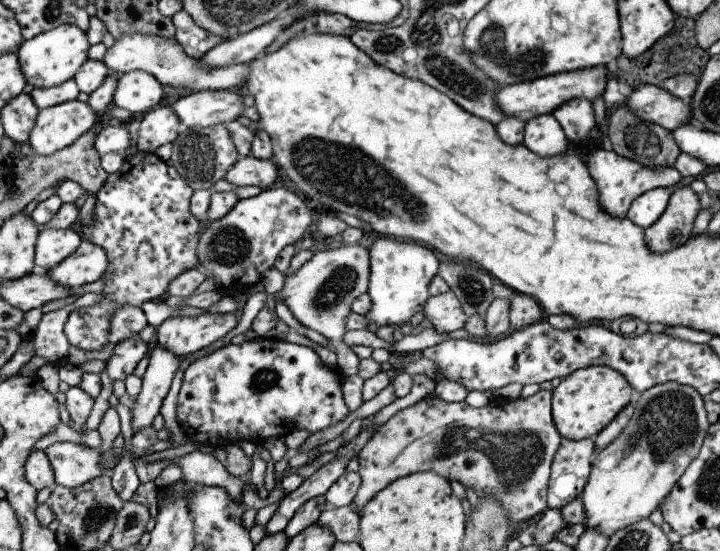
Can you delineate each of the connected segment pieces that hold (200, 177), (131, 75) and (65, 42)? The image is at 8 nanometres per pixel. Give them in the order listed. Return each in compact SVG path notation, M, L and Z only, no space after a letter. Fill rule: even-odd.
M224 124L212 127L186 127L182 128L179 136L171 143L170 160L177 174L182 176L186 185L192 191L199 189L209 190L217 180L224 178L224 174L239 160L239 156L230 134Z
M135 69L118 74L111 105L125 108L131 116L147 112L164 96L162 84L147 71Z
M68 24L57 25L55 28L22 41L16 54L27 89L52 87L71 79L88 58L89 47L85 32L75 25Z

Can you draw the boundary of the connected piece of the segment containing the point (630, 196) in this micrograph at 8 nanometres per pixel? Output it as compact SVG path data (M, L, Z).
M594 148L592 153L585 158L586 170L595 183L599 204L609 212L609 216L625 217L629 205L637 195L657 187L675 186L682 178L680 172L673 165L660 167L646 167L639 161L619 156L612 150Z

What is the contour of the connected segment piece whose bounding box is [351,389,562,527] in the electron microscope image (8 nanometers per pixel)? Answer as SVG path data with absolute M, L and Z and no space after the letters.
M539 389L526 398L508 401L505 408L491 404L475 408L468 406L465 401L448 403L431 395L399 410L378 426L355 456L360 485L351 503L357 505L358 516L363 505L390 482L421 471L434 472L448 481L455 480L463 487L471 488L479 500L494 499L505 510L508 522L513 527L518 522L542 514L546 509L550 464L562 439L552 419L551 397L551 391Z

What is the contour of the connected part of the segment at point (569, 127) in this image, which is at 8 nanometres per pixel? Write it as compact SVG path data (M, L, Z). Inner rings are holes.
M571 99L552 112L570 145L581 145L594 127L591 103L585 99Z

